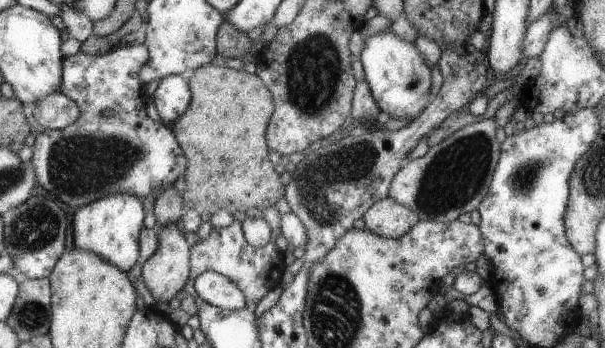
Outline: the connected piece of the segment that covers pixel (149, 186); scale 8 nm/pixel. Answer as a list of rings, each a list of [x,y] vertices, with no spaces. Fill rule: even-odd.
[[[140,44],[138,46],[116,46],[111,49],[109,52],[106,52],[104,56],[89,56],[88,54],[82,54],[78,52],[72,56],[66,56],[62,58],[61,63],[61,80],[60,85],[58,86],[58,93],[61,93],[63,96],[66,96],[68,99],[72,100],[76,106],[78,106],[79,114],[78,118],[74,120],[71,124],[68,124],[62,130],[50,130],[44,129],[42,132],[31,131],[34,136],[34,145],[32,148],[32,158],[29,160],[32,170],[34,170],[34,176],[36,176],[37,185],[39,185],[45,192],[52,192],[54,198],[62,200],[64,204],[72,206],[72,208],[79,208],[83,205],[88,204],[88,202],[93,202],[106,196],[106,194],[114,194],[114,192],[128,192],[128,194],[134,194],[136,198],[143,200],[144,196],[151,196],[156,199],[156,196],[168,188],[170,184],[176,185],[178,181],[181,181],[183,178],[183,173],[185,170],[186,162],[184,162],[184,154],[180,150],[180,146],[176,144],[174,136],[166,125],[161,121],[154,122],[150,120],[145,114],[146,99],[143,92],[143,83],[140,78],[138,78],[138,72],[140,66],[144,66],[146,58],[148,58],[148,48],[146,44]],[[103,111],[110,111],[110,114],[104,115]]]

